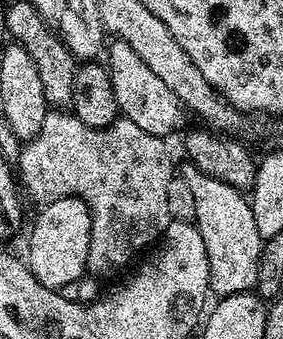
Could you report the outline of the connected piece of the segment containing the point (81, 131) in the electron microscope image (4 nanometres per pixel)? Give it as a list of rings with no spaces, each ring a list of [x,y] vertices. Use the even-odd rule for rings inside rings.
[[[64,108],[49,109],[46,120],[42,120],[42,128],[38,128],[38,136],[21,145],[18,178],[29,199],[32,197],[36,204],[43,204],[63,198],[81,198],[86,208],[90,208],[89,275],[101,276],[126,265],[135,250],[151,247],[173,221],[166,205],[166,192],[174,176],[174,166],[172,170],[172,158],[164,145],[165,139],[142,132],[138,124],[130,124],[130,120],[122,116],[106,128],[90,128],[90,124],[82,124],[76,114]]]

